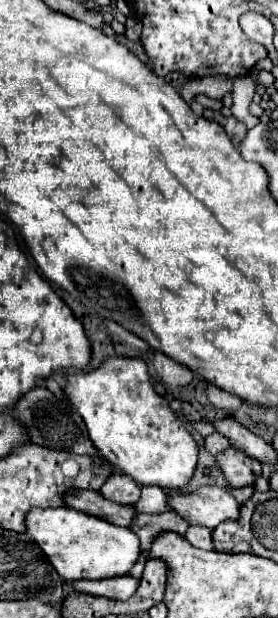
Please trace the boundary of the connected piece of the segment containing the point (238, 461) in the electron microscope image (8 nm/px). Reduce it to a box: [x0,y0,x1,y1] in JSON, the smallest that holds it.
[216,448,262,488]

